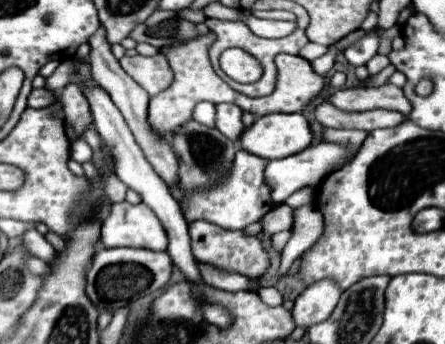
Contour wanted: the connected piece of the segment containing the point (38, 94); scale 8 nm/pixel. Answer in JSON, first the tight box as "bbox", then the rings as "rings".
{"bbox":[27,88,53,108],"rings":[[[41,88],[41,90],[31,92],[31,96],[27,100],[27,106],[29,108],[47,108],[51,102],[53,102],[53,94],[47,92],[45,88]]]}

